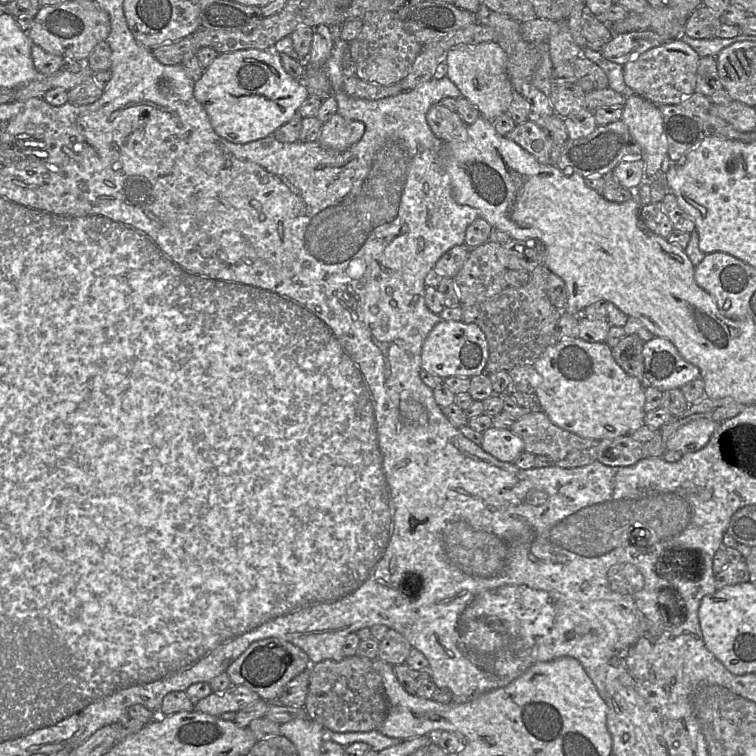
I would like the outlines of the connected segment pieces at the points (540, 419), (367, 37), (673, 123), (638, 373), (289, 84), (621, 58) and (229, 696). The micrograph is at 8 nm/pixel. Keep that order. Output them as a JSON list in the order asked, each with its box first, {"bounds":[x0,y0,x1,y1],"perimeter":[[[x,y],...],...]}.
[{"bounds":[510,410,600,468],"perimeter":[[[543,410],[529,413],[515,420],[510,430],[524,441],[524,451],[535,456],[548,456],[553,461],[552,466],[577,468],[597,461],[597,450],[600,441],[583,438],[572,432],[563,430],[553,424]]]},{"bounds":[349,11,423,85],"perimeter":[[[369,11],[363,17],[363,27],[358,36],[350,43],[349,60],[353,62],[353,74],[371,84],[393,85],[405,78],[423,50],[423,45],[405,31],[395,11]]]},{"bounds":[659,93,747,162],"perimeter":[[[694,93],[679,104],[659,106],[663,117],[670,162],[683,161],[689,152],[696,149],[708,137],[729,140],[741,140],[746,137],[747,133],[736,130],[725,120],[712,114],[712,105],[709,97]]]},{"bounds":[612,335,644,386],"perimeter":[[[626,335],[613,347],[612,356],[620,368],[629,376],[639,380],[644,386],[644,341],[637,335]]]},{"bounds":[194,49,309,144],"perimeter":[[[246,49],[219,54],[212,64],[204,70],[201,78],[195,82],[194,97],[204,108],[212,128],[217,135],[234,144],[247,144],[271,136],[279,127],[287,123],[295,113],[298,113],[299,107],[309,97],[309,94],[303,80],[294,79],[285,71],[281,64],[280,54],[273,50]]]},{"bounds":[600,31,663,66],"perimeter":[[[650,31],[628,32],[614,35],[600,52],[606,59],[623,66],[663,43],[657,34]]]},{"bounds":[194,685,261,717],"perimeter":[[[231,685],[223,692],[212,692],[194,705],[194,711],[207,713],[216,717],[226,712],[238,712],[243,707],[261,698],[244,685]]]}]

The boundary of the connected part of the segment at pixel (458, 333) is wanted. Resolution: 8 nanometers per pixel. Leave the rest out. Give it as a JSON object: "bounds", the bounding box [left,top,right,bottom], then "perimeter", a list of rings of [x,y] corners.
{"bounds":[421,319,489,379],"perimeter":[[[441,319],[423,341],[421,368],[442,379],[450,376],[473,377],[485,372],[488,356],[489,347],[485,333],[477,324]]]}

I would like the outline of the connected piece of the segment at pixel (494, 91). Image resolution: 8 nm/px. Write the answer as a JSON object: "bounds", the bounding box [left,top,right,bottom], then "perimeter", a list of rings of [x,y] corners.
{"bounds":[446,42,514,121],"perimeter":[[[498,42],[457,45],[446,52],[446,77],[459,89],[461,96],[478,109],[480,116],[492,121],[507,112],[514,93],[507,74],[507,60],[508,54]]]}

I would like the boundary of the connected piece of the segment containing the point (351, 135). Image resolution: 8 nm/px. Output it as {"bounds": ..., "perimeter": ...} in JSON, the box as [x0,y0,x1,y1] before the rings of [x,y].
{"bounds":[318,113,364,152],"perimeter":[[[336,113],[322,125],[318,142],[328,150],[343,152],[359,142],[364,132],[362,122],[345,120]]]}

